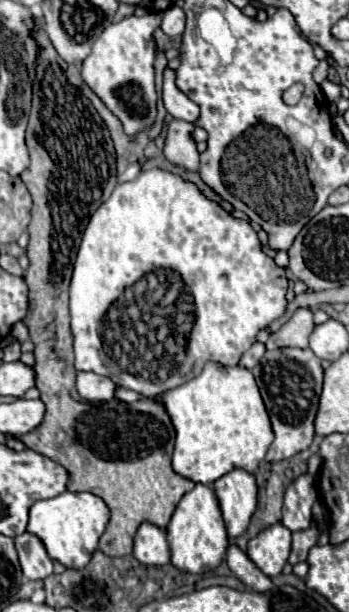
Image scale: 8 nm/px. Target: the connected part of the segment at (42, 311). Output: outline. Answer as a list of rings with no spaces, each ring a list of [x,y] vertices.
[[[37,18],[35,38],[41,46],[41,54],[37,58],[37,78],[33,86],[33,106],[27,126],[27,148],[31,156],[31,164],[21,174],[21,180],[29,188],[33,196],[33,210],[31,210],[31,224],[29,224],[29,270],[25,272],[25,282],[29,286],[29,314],[25,324],[29,326],[31,340],[35,344],[35,372],[37,372],[37,388],[41,392],[41,400],[47,406],[45,418],[33,432],[21,436],[19,440],[25,442],[31,450],[49,456],[51,460],[59,462],[69,472],[67,490],[71,492],[91,492],[105,500],[111,510],[111,520],[99,538],[99,550],[107,556],[127,556],[133,550],[133,536],[141,522],[151,522],[159,528],[165,528],[169,518],[173,516],[175,506],[179,504],[181,496],[195,488],[195,482],[179,476],[171,468],[171,454],[175,444],[175,428],[171,418],[161,402],[157,400],[137,400],[133,404],[125,404],[113,398],[113,406],[91,406],[83,400],[75,390],[75,366],[73,366],[73,336],[69,326],[69,282],[73,272],[73,262],[81,244],[83,230],[91,218],[91,212],[103,204],[113,188],[117,186],[117,166],[115,166],[115,150],[109,138],[109,130],[103,124],[101,116],[93,108],[93,104],[81,92],[81,76],[79,70],[59,58],[55,48],[51,46],[45,30],[43,20]]]

